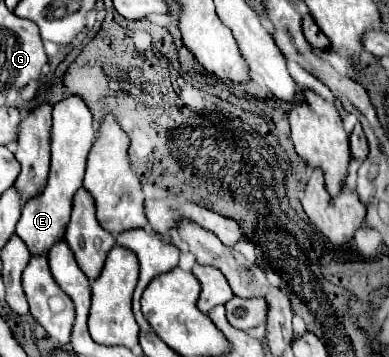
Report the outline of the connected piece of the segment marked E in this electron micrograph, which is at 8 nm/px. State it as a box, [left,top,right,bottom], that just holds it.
[16,97,94,255]

